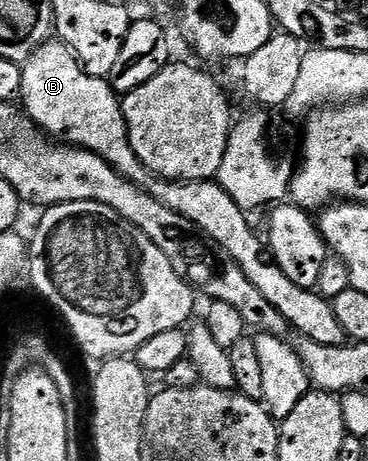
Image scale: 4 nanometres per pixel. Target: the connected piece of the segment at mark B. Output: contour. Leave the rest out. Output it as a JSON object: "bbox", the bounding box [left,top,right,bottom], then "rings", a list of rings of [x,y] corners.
{"bbox":[21,40,348,346],"rings":[[[49,40],[37,48],[37,52],[22,63],[22,67],[21,106],[44,134],[101,156],[101,160],[108,162],[118,174],[161,200],[165,208],[173,208],[173,212],[193,220],[200,235],[208,234],[214,245],[233,256],[241,272],[249,276],[249,284],[253,284],[253,288],[257,288],[257,292],[261,292],[261,296],[265,296],[265,300],[277,308],[277,312],[281,312],[288,327],[296,330],[296,335],[326,346],[342,346],[348,341],[345,328],[341,328],[330,301],[315,290],[297,288],[297,284],[293,284],[293,280],[281,272],[265,249],[264,239],[260,235],[258,238],[254,228],[247,223],[248,215],[235,203],[233,196],[219,186],[218,181],[171,182],[167,178],[155,177],[152,170],[141,164],[129,140],[120,95],[116,94],[108,79],[86,74],[73,51],[58,40]]]}

